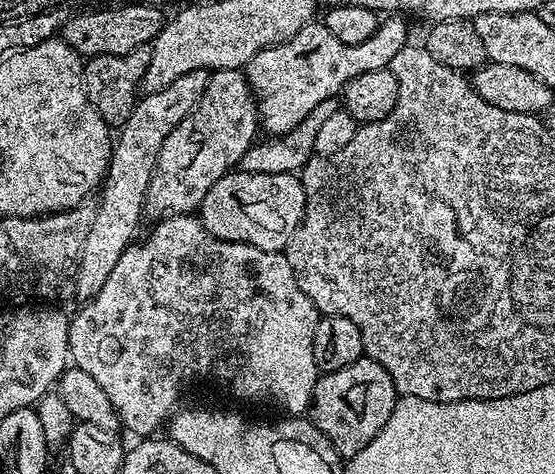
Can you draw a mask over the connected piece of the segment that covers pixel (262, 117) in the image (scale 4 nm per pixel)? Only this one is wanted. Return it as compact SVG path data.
M404 17L386 18L389 19L378 25L375 36L363 40L363 44L343 44L343 40L327 32L324 24L314 20L295 32L291 40L255 55L243 73L253 89L260 129L264 133L266 130L269 136L291 132L291 128L295 128L295 124L304 120L318 104L323 104L323 100L337 98L355 76L388 68L391 60L395 60L395 52L406 46L410 38Z

